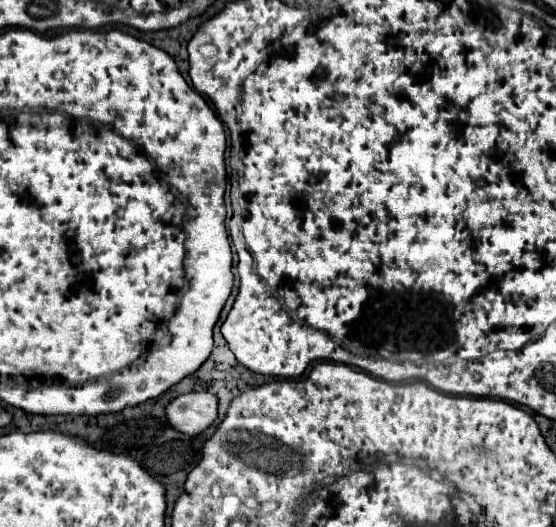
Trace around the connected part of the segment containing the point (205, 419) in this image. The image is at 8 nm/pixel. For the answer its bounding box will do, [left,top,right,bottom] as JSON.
[165,391,217,435]

